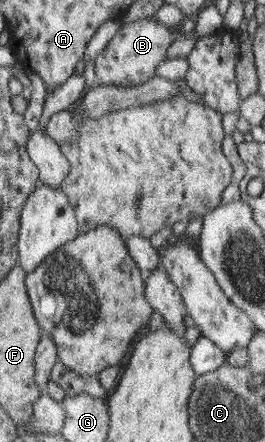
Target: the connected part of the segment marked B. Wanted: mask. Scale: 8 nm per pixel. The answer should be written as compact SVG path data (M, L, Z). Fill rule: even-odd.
M151 18L123 23L121 28L98 54L95 60L95 73L102 85L123 87L140 86L157 76L158 65L168 59L168 46L172 44L172 32L166 25Z

